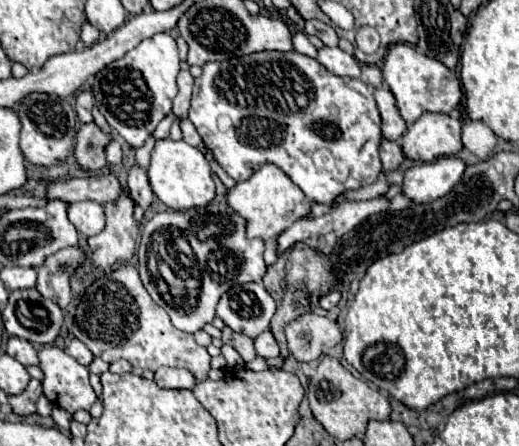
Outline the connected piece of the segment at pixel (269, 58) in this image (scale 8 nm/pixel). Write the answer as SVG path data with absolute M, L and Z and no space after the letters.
M260 51L260 53L250 53L244 57L234 57L228 61L220 61L220 63L206 63L202 67L202 75L194 81L194 93L192 93L192 111L190 111L190 119L194 123L194 127L198 129L202 141L206 143L206 147L212 151L214 159L222 165L222 169L234 179L234 181L244 181L248 179L260 165L264 163L274 163L276 167L280 167L300 189L302 193L316 203L332 203L338 195L342 195L344 191L356 190L376 181L376 177L382 173L382 165L378 159L378 145L380 145L380 113L374 101L374 95L370 93L368 85L360 79L350 79L350 77L338 77L330 71L326 71L326 67L322 67L316 59L310 59L298 51L290 51L290 53L282 53L282 51Z

